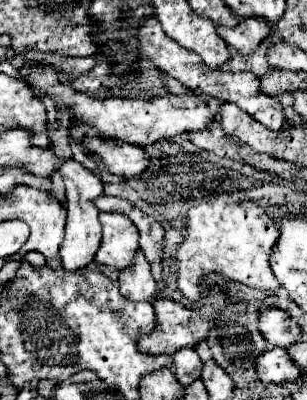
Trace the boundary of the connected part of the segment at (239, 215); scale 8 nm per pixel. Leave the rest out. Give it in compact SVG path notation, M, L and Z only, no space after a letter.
M228 193L224 195L208 195L202 199L190 201L192 207L188 209L188 223L186 223L186 237L180 249L176 251L178 257L178 287L182 295L190 301L200 299L200 277L208 273L218 273L230 281L238 281L242 285L260 289L266 297L276 295L280 289L278 279L270 269L270 255L272 247L280 237L278 225L252 201L232 203Z

